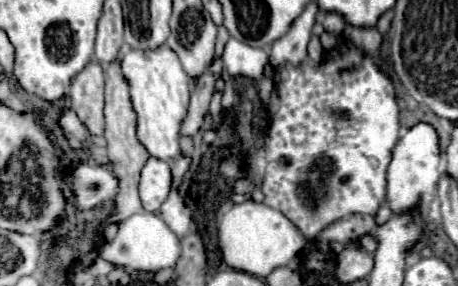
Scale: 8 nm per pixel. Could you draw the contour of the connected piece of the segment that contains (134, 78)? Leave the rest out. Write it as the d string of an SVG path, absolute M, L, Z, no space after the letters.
M159 45L149 51L129 49L123 53L121 69L131 85L131 101L137 113L137 139L157 159L173 159L179 153L179 125L189 105L189 75L171 47Z

